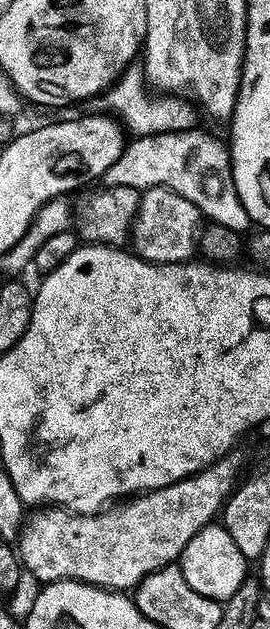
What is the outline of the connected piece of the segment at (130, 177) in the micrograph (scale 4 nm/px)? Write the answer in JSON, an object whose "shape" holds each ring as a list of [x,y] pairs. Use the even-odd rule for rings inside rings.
{"shape":[[[201,129],[132,140],[103,181],[108,188],[121,186],[140,191],[168,188],[191,201],[211,223],[233,229],[239,234],[244,234],[252,226],[248,211],[237,193],[228,146],[201,132]]]}

